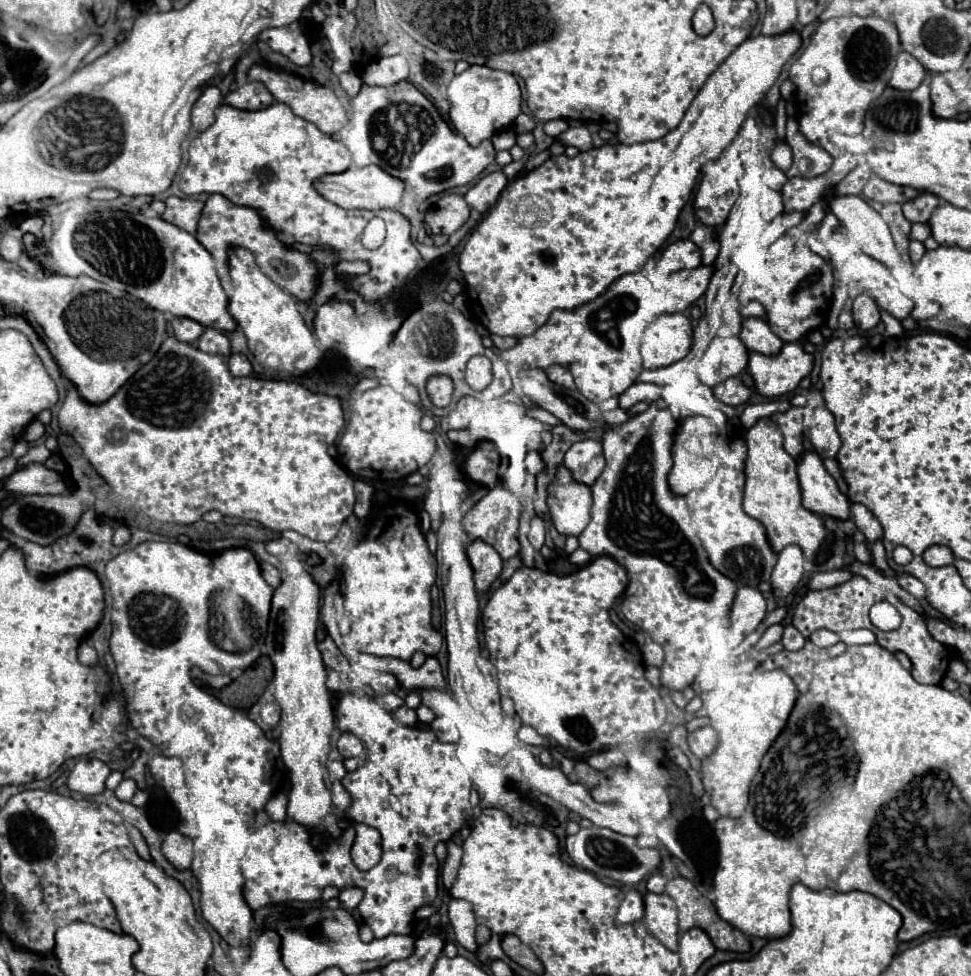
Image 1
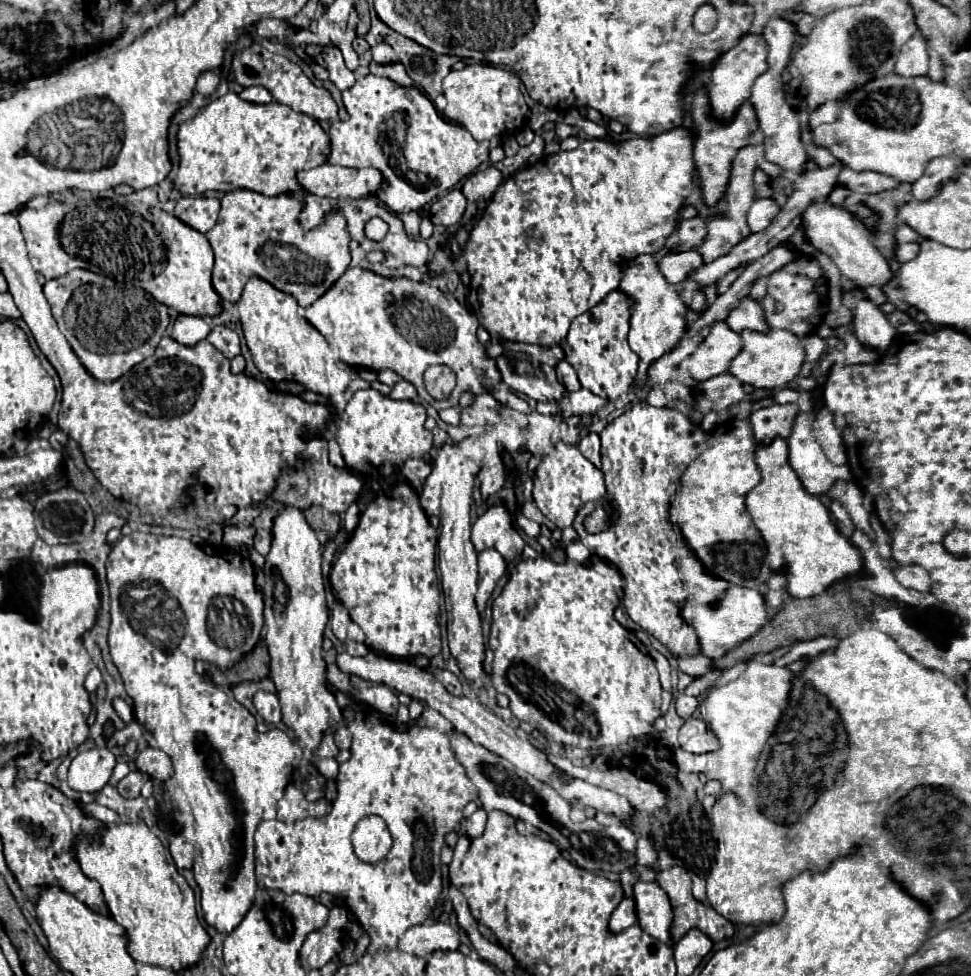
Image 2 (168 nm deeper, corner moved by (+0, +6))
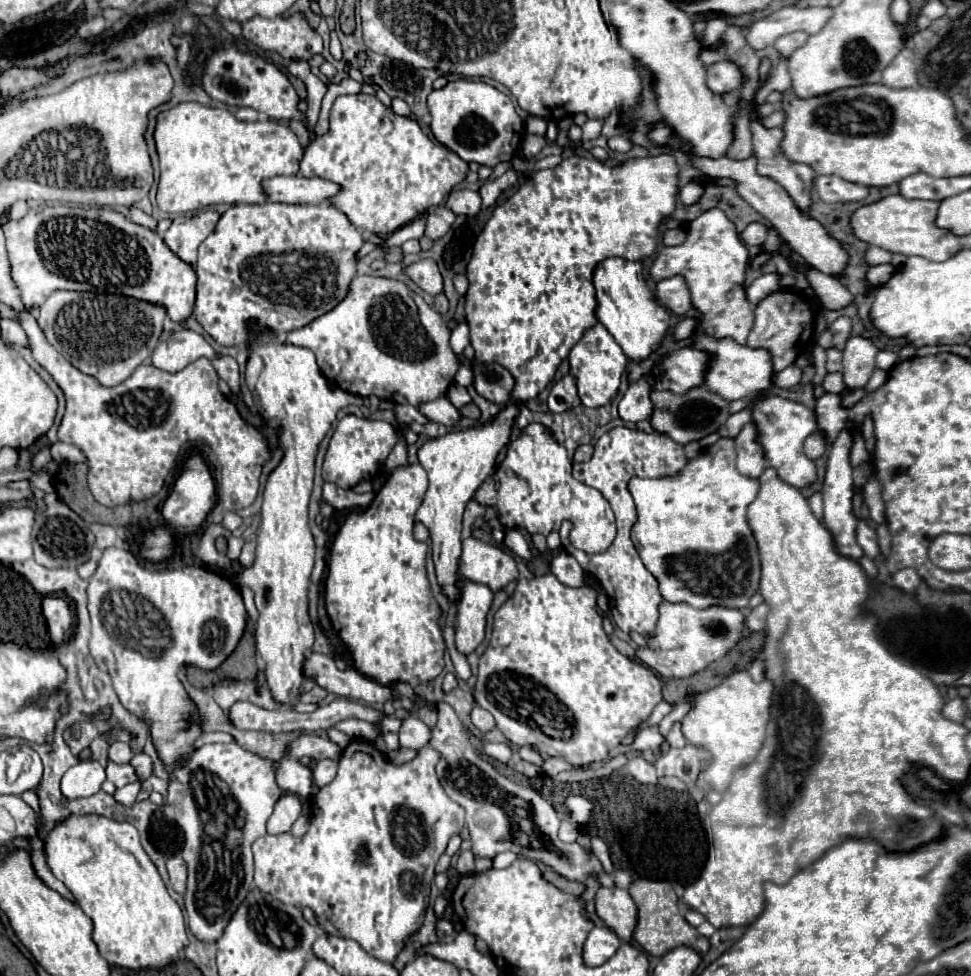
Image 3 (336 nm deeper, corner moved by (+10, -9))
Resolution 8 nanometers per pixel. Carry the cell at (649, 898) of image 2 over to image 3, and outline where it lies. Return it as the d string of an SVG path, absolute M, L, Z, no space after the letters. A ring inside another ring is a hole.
M600 888L596 894L596 914L618 934L620 940L632 940L638 924L638 908L628 890Z

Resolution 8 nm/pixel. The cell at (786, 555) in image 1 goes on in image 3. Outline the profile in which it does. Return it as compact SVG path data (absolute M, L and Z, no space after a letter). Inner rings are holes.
M762 604L762 606L756 606L750 610L750 614L746 616L746 626L752 630L752 632L758 632L758 630L764 630L766 628L766 616L768 616L768 606Z

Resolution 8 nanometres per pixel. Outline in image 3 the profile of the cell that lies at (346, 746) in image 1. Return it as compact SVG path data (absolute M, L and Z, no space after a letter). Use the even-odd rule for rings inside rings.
M300 736L292 746L290 746L290 756L300 760L302 756L308 756L312 760L338 760L340 758L340 748L332 740L320 738L320 736Z

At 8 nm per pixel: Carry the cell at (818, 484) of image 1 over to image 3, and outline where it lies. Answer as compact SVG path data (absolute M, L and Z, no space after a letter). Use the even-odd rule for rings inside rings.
M768 396L754 404L754 422L758 428L758 442L762 444L766 452L768 464L778 472L778 476L796 488L806 488L814 484L818 478L816 464L802 454L804 440L810 434L818 432L814 410L806 408L804 404L780 398L780 396Z

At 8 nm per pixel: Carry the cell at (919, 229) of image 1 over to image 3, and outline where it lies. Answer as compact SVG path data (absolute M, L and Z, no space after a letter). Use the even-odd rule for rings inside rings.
M870 246L868 248L868 252L866 252L866 262L870 264L870 266L876 266L876 264L886 264L886 262L890 262L892 260L892 252L888 252L888 250L884 250L884 248L878 248L878 246Z

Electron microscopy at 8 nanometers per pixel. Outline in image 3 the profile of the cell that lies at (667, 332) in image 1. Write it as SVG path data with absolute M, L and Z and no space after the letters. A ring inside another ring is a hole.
M606 258L594 270L594 286L598 300L598 322L606 326L606 330L614 336L614 340L620 344L620 348L630 360L646 360L666 336L670 328L670 312L662 308L654 300L654 294L648 290L642 276L642 264L624 258Z

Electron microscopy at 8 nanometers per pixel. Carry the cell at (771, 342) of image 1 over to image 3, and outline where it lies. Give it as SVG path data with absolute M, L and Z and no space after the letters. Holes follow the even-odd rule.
M720 208L706 210L688 226L688 238L680 246L662 248L652 266L652 278L664 280L676 274L686 278L692 304L702 312L702 328L714 338L732 338L746 344L746 336L754 326L754 306L744 294L744 272L748 268L748 250L740 240L734 224Z

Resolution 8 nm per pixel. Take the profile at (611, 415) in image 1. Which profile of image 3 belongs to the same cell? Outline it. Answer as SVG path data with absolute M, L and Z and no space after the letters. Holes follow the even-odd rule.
M454 384L454 386L448 390L448 400L450 400L456 408L464 408L466 404L472 402L468 390L466 390L464 386L458 386L458 384Z

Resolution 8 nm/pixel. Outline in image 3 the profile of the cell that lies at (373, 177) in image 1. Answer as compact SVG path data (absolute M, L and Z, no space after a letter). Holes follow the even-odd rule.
M274 176L264 180L264 190L270 202L286 204L322 204L336 196L342 188L330 180L304 176Z

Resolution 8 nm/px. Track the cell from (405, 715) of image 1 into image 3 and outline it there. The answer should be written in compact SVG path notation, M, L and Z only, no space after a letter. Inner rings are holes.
M390 732L390 734L382 734L382 736L376 740L376 746L378 746L382 752L400 748L400 744L398 744L398 734L396 734L396 732Z

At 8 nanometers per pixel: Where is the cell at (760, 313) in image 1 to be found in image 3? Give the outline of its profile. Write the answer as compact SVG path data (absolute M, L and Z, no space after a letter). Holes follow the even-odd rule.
M778 272L758 276L758 278L746 288L746 298L750 300L750 304L756 306L758 300L762 300L762 296L768 296L770 292L778 292L778 288L780 288L780 278L782 278L782 274L778 274Z

